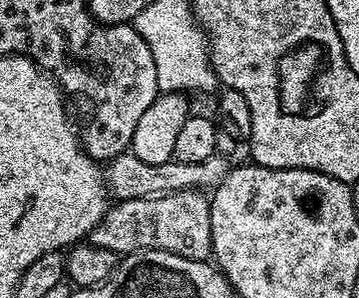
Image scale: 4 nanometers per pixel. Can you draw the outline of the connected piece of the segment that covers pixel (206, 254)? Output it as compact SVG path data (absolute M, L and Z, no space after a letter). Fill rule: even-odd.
M187 189L163 193L160 197L116 201L98 227L94 227L90 241L119 255L143 249L165 249L195 261L208 261L213 256L209 198L201 190Z

